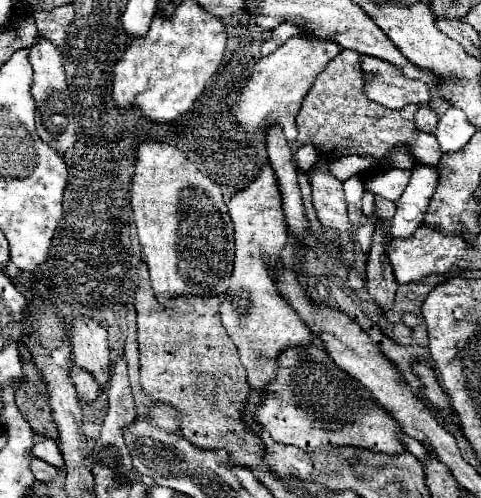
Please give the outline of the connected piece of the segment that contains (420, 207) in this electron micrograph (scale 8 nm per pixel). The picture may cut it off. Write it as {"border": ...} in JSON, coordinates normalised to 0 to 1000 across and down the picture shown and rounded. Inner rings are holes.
{"border":[[[863,333],[859,353],[838,386],[838,394],[821,406],[825,426],[813,442],[813,470],[830,478],[846,478],[859,470],[859,458],[879,450],[879,434],[888,426],[888,410],[909,378],[913,341],[909,333]]]}

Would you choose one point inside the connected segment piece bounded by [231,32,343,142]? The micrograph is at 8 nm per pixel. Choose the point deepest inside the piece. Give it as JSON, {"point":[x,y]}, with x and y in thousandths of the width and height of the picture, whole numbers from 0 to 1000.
{"point":[582,163]}

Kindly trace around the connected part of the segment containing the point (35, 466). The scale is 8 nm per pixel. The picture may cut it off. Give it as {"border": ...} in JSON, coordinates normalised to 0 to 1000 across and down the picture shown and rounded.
{"border":[[[69,920],[69,928],[64,928],[64,948],[69,948],[69,956],[73,956],[77,964],[85,964],[85,968],[106,968],[106,964],[119,960],[119,948],[123,948],[123,944],[110,940],[106,932],[81,924],[81,920]]]}

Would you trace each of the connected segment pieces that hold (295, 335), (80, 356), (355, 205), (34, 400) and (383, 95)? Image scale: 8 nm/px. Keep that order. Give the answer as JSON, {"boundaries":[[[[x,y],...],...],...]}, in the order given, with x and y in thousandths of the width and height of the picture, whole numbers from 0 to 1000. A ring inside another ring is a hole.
{"boundaries":[[[[547,329],[530,365],[484,390],[472,410],[489,454],[489,542],[468,582],[455,631],[480,683],[497,703],[501,731],[514,743],[514,767],[526,783],[551,795],[551,771],[568,763],[576,747],[576,715],[593,699],[638,699],[651,691],[651,671],[622,643],[613,622],[580,594],[572,562],[559,550],[551,522],[580,522],[580,510],[597,486],[597,446],[588,434],[584,386],[568,337]]],[[[185,635],[148,639],[148,683],[156,731],[202,755],[202,767],[218,775],[227,767],[227,691],[222,663]]],[[[746,353],[726,357],[721,365],[713,367],[713,380],[717,398],[721,398],[721,410],[726,410],[726,442],[730,442],[730,450],[746,454],[746,434],[751,434],[751,394],[755,394],[755,386],[759,386],[755,361],[751,361]]],[[[44,715],[48,727],[48,763],[31,767],[31,811],[60,847],[64,863],[77,871],[94,871],[119,884],[119,851],[110,851],[110,831],[98,807],[89,807],[89,767],[81,763],[81,747],[73,731]]],[[[751,112],[746,129],[755,145],[784,145],[784,161],[759,161],[759,193],[767,201],[780,201],[784,209],[813,221],[830,221],[854,205],[896,205],[892,173],[884,165],[842,157],[830,137],[817,137],[817,129],[767,112]]]]}

